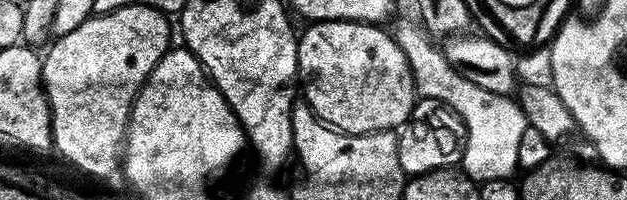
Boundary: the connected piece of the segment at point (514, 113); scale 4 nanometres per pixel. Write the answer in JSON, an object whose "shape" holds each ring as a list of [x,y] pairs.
{"shape":[[[406,16],[402,17],[395,28],[392,28],[392,35],[397,44],[404,50],[410,69],[413,70],[415,91],[423,99],[439,100],[448,105],[465,122],[466,144],[460,165],[463,175],[478,184],[484,181],[511,179],[512,174],[517,173],[519,169],[517,147],[520,146],[521,135],[524,134],[524,130],[528,127],[521,105],[511,97],[492,94],[463,75],[454,65],[447,62],[443,51],[439,49],[437,51],[433,48],[429,33],[416,20],[414,22]]]}

